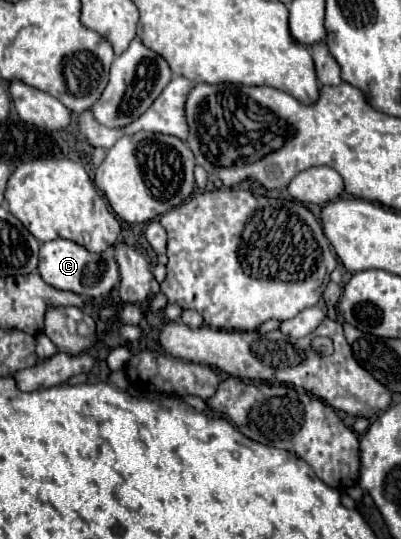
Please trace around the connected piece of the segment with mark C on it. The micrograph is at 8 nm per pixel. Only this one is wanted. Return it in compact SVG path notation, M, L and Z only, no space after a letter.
M57 238L57 240L41 244L39 274L43 276L43 280L47 284L51 284L59 290L75 292L81 298L107 296L119 282L119 266L117 266L117 260L115 260L111 248L101 254L95 254L95 252L89 252L85 246L81 246L73 240L65 240L65 238Z

